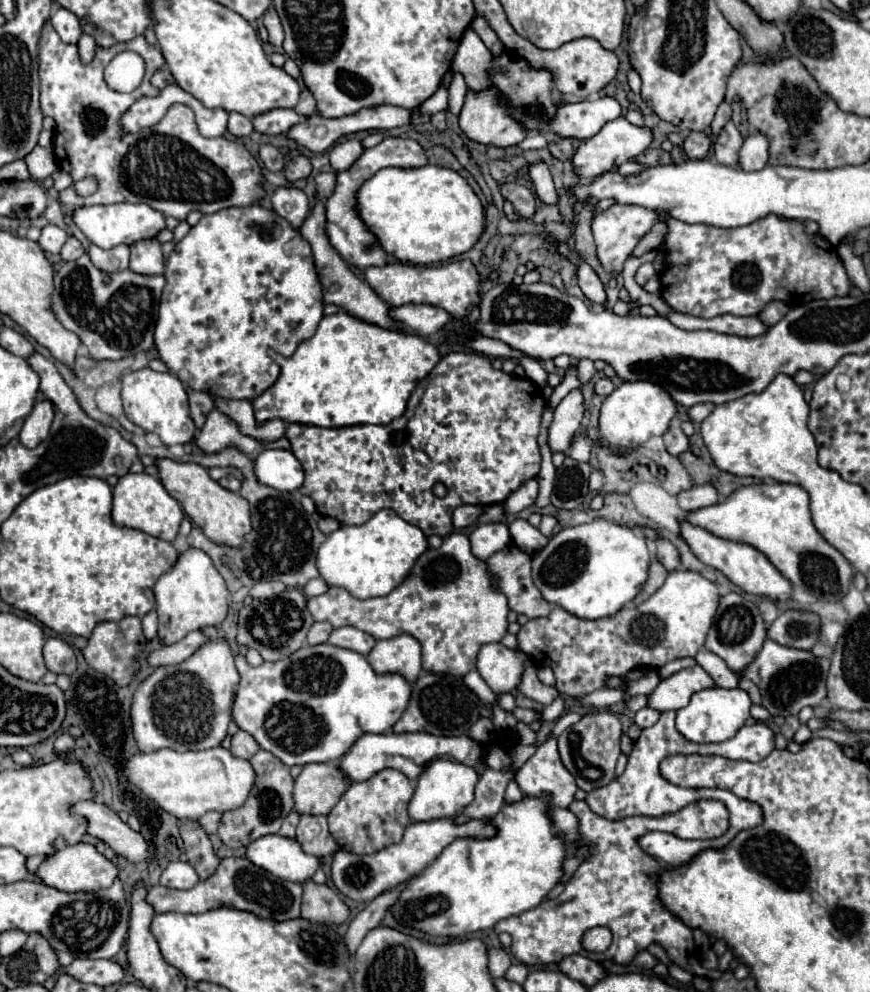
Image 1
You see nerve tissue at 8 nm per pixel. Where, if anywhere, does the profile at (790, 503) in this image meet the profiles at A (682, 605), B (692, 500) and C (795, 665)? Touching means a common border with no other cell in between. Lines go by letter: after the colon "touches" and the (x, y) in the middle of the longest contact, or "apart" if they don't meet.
A: apart
B: touches (703, 507)
C: apart

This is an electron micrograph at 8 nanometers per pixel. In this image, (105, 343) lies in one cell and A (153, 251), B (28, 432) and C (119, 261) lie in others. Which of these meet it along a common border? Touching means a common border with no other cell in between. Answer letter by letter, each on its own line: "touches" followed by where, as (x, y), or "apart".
A: touches (144, 274)
B: apart
C: touches (101, 269)

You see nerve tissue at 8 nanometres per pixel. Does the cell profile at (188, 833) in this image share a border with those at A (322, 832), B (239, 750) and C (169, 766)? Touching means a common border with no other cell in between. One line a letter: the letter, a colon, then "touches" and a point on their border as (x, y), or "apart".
A: apart
B: apart
C: touches (187, 820)

